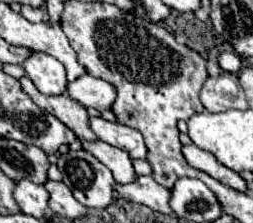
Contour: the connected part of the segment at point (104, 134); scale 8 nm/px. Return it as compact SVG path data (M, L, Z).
M101 117L91 119L91 129L101 141L113 147L125 149L133 159L147 159L147 147L145 147L143 135L137 129L131 129L121 123L111 123Z

